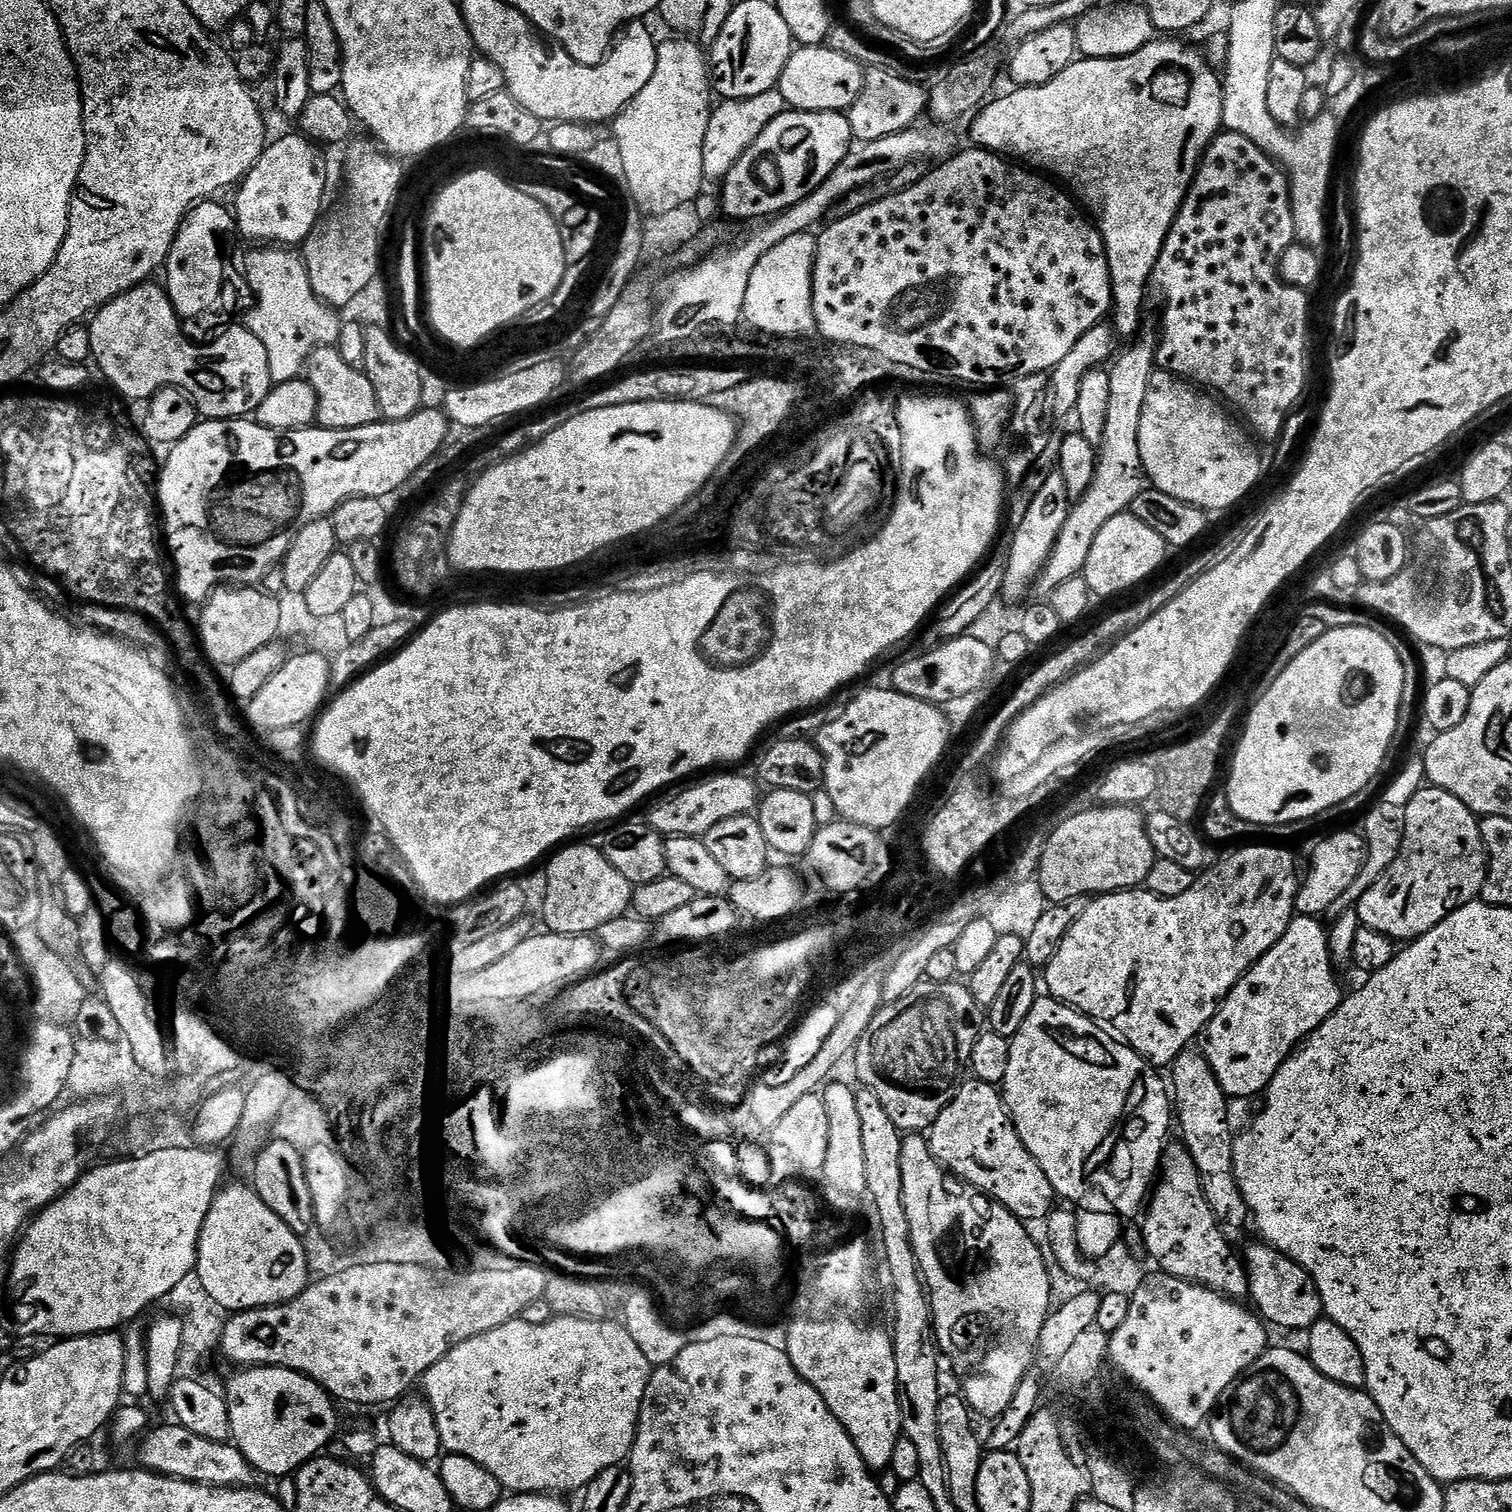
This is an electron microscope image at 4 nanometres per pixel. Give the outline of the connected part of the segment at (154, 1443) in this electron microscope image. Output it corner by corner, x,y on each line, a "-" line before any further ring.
175,1422
149,1427
139,1441
141,1469
211,1488
251,1488
258,1473
232,1442
210,1442

